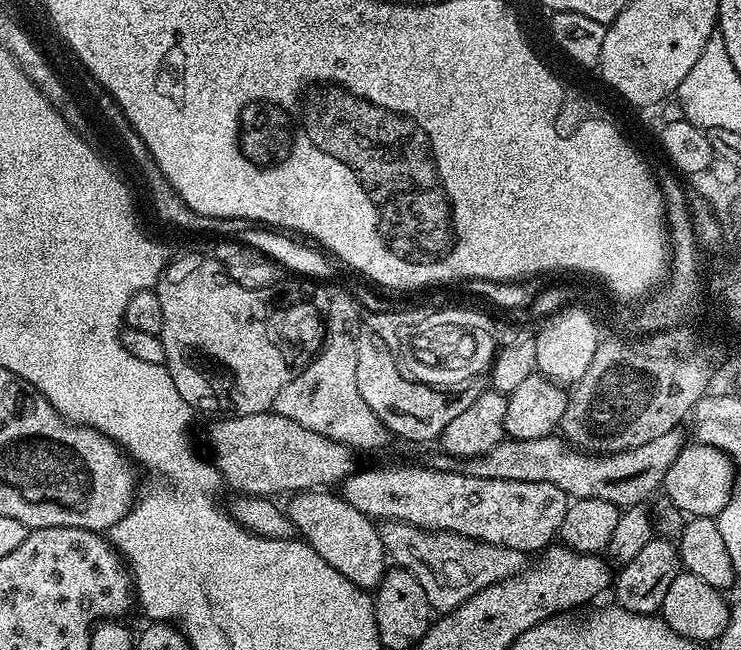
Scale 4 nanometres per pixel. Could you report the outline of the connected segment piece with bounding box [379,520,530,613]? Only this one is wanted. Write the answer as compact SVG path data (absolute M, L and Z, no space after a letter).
M385 520L379 525L379 530L382 546L391 563L414 574L422 590L426 590L426 598L433 609L441 613L452 611L466 602L466 598L478 594L478 590L486 590L486 586L502 582L524 571L530 564L529 553L522 550L494 546L453 532L428 532L401 520Z

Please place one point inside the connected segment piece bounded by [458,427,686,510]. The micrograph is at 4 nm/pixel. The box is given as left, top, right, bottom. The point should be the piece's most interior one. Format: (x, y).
(626, 478)

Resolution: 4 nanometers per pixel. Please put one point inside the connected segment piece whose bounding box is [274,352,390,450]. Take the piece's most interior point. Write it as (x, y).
(321, 398)

